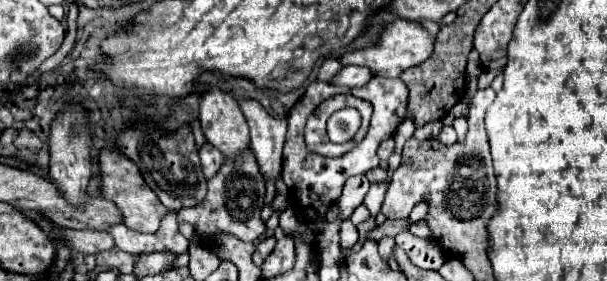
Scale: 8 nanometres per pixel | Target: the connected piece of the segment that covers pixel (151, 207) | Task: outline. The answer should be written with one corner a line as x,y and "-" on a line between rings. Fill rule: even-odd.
100,152
100,172
102,172
102,194
122,210
124,224
138,232
156,232
160,228
160,220
168,214
168,208
146,186
136,164
120,152

